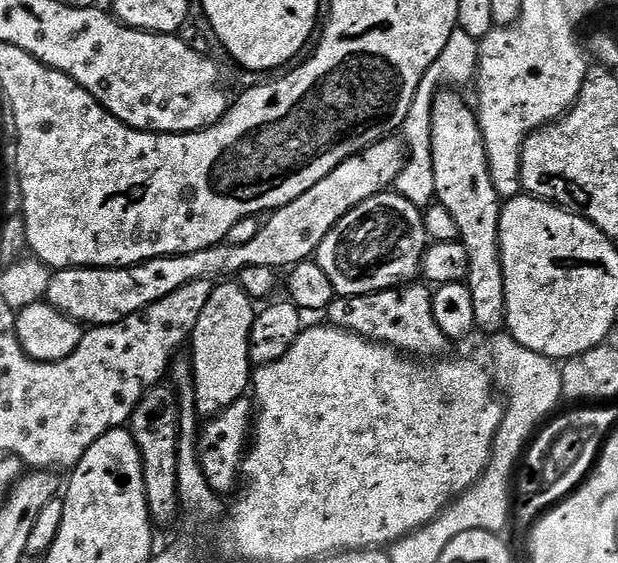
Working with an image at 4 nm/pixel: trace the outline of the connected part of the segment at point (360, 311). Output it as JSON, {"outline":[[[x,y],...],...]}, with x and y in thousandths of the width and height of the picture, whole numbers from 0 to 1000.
{"outline":[[[659,504],[650,512],[620,515],[610,524],[549,529],[532,545],[534,570],[544,581],[579,593],[583,600],[625,611],[654,631],[697,636],[727,615],[727,602],[717,595],[714,583],[707,583],[697,538],[699,517],[689,506],[678,506]]]}

